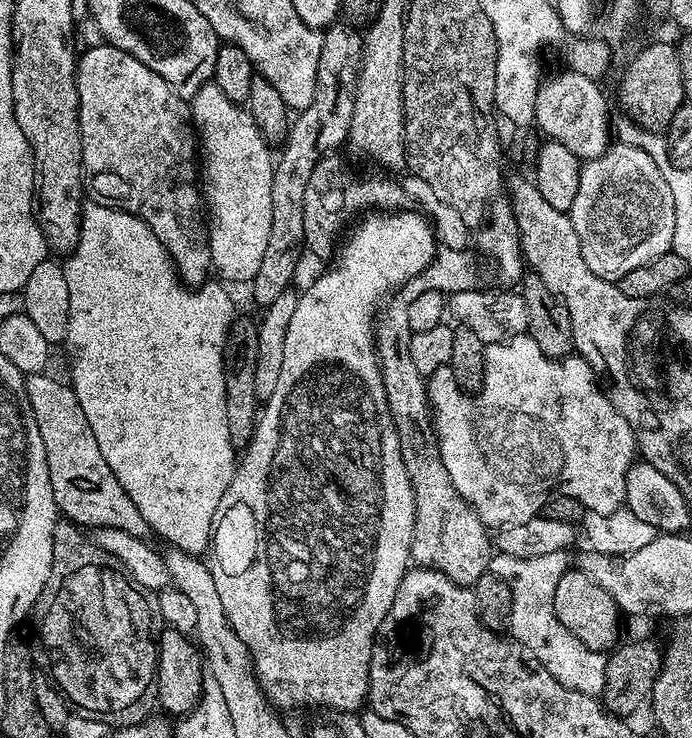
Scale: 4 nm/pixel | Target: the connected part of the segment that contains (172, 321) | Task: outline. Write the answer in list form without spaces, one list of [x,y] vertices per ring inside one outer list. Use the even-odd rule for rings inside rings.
[[[85,203],[80,214],[80,235],[70,255],[72,257],[68,261],[64,260],[62,264],[69,290],[66,347],[68,346],[68,356],[72,359],[70,387],[78,398],[78,406],[82,406],[82,414],[86,414],[86,422],[94,434],[94,442],[98,442],[98,450],[102,450],[102,458],[106,458],[106,466],[114,470],[114,478],[122,482],[122,490],[130,494],[130,502],[138,506],[138,514],[142,514],[149,529],[153,533],[157,532],[162,539],[169,540],[167,543],[171,547],[181,548],[190,556],[203,557],[212,543],[212,529],[216,522],[216,511],[222,502],[222,494],[226,494],[238,463],[237,449],[230,442],[230,426],[226,426],[224,381],[224,346],[228,343],[228,329],[234,319],[232,296],[220,282],[205,282],[199,286],[183,283],[176,274],[176,267],[168,257],[168,252],[158,242],[158,238],[154,238],[154,230],[150,230],[150,226],[142,218],[120,208]]]

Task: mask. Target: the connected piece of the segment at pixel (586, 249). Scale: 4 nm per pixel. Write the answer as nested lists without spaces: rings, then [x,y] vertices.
[[[616,142],[598,158],[583,161],[578,194],[574,196],[570,215],[574,230],[578,230],[578,242],[582,242],[582,258],[586,258],[586,266],[603,280],[618,282],[630,274],[630,270],[646,266],[646,262],[654,262],[654,258],[672,251],[674,194],[666,178],[662,178],[662,170],[658,170],[654,158],[650,158],[646,150],[638,150],[638,146]]]

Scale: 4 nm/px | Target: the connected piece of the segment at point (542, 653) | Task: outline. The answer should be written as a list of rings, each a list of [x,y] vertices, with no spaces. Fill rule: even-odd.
[[[555,551],[535,558],[515,558],[498,552],[493,555],[489,571],[502,578],[514,594],[511,622],[508,630],[512,638],[526,646],[546,667],[546,670],[568,689],[587,696],[601,697],[605,688],[607,655],[583,645],[568,627],[558,621],[554,610],[554,594],[562,574],[569,571],[567,551]]]

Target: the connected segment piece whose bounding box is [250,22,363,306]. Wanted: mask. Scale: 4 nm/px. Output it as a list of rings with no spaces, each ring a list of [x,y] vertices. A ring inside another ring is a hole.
[[[343,22],[331,25],[325,32],[321,57],[318,60],[318,78],[314,102],[299,109],[300,116],[291,121],[287,136],[282,141],[284,149],[278,152],[278,159],[272,169],[270,186],[270,239],[266,241],[266,251],[262,254],[262,263],[258,274],[250,282],[252,296],[267,306],[278,298],[278,294],[289,291],[292,279],[296,276],[296,267],[300,264],[300,255],[305,255],[302,214],[305,213],[304,197],[310,174],[319,160],[336,150],[347,141],[350,122],[354,118],[354,88],[340,78],[353,79],[363,60],[363,35],[346,26]]]

